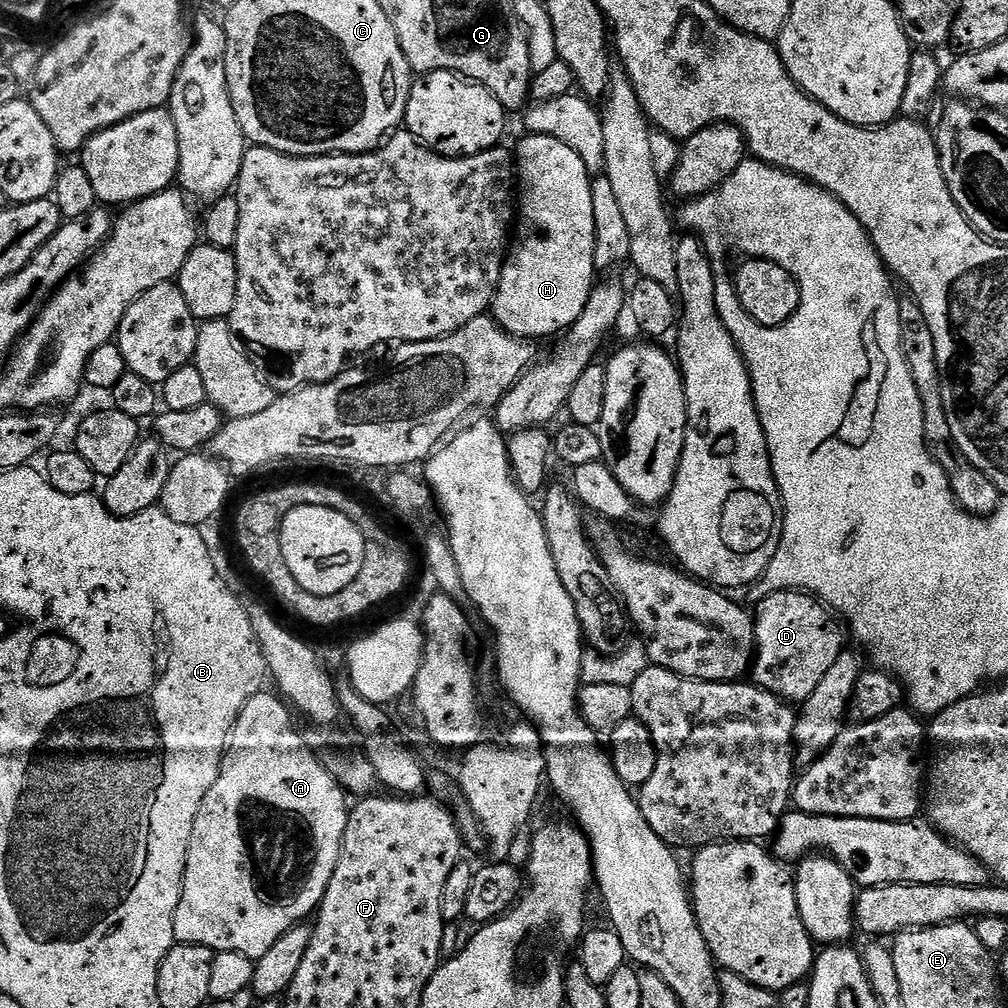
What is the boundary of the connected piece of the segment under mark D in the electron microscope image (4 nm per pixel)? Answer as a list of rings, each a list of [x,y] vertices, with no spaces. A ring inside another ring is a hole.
[[[771,591],[761,600],[764,601],[761,602],[760,609],[755,609],[754,612],[755,683],[781,700],[802,702],[814,694],[814,689],[818,682],[822,682],[826,670],[830,670],[838,656],[846,651],[845,625],[817,597],[806,592]]]

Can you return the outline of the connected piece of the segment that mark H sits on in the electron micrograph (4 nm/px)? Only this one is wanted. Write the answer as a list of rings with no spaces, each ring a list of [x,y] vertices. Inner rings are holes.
[[[525,135],[525,140],[517,148],[514,148],[514,167],[518,173],[518,216],[524,219],[524,228],[517,227],[514,232],[514,247],[510,255],[505,259],[502,278],[500,279],[500,291],[494,301],[494,319],[501,328],[510,336],[517,338],[533,338],[532,336],[552,336],[555,332],[571,329],[572,325],[580,319],[584,313],[584,307],[588,305],[592,292],[592,279],[598,276],[595,264],[596,226],[594,216],[593,177],[590,175],[586,162],[566,146],[566,142],[558,142],[558,138],[549,136]]]

